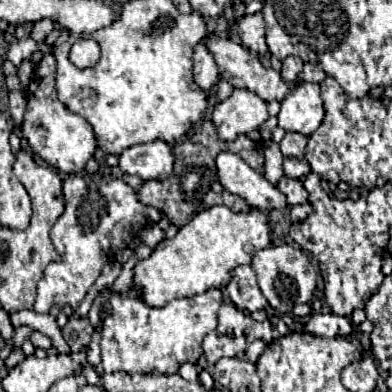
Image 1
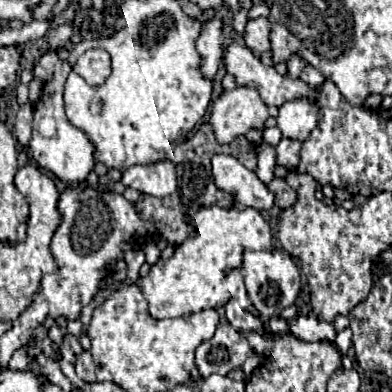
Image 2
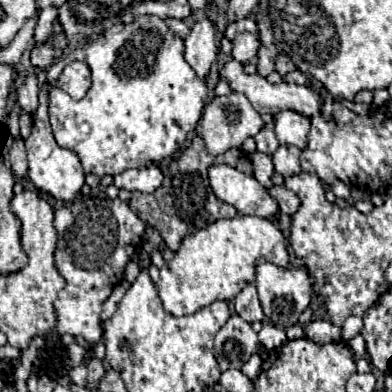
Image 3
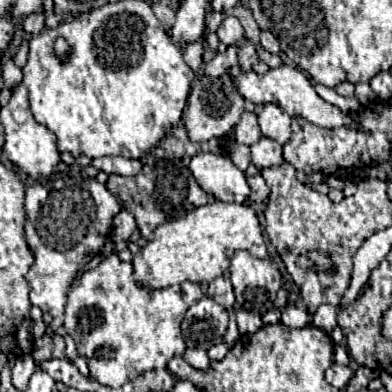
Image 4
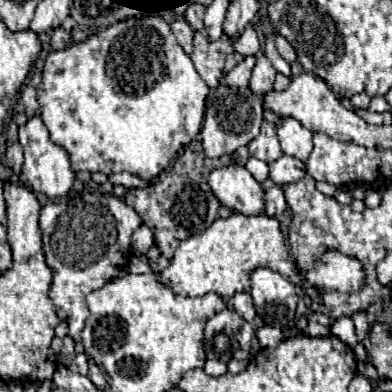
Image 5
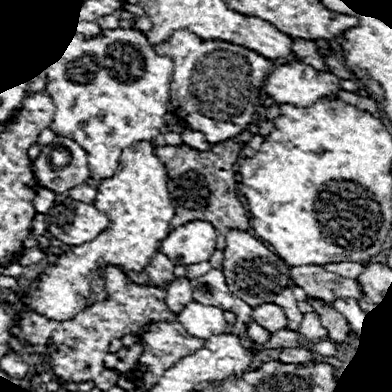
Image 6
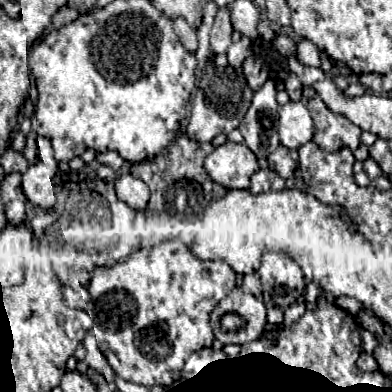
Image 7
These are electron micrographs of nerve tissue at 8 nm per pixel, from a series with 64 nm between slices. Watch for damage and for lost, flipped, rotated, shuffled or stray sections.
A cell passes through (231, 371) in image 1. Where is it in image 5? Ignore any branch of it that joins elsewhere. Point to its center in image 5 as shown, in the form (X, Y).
(213, 368)

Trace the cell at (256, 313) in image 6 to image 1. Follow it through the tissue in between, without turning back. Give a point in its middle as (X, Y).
(369, 23)

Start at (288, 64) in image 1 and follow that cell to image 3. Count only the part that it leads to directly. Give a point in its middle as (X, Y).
(284, 65)

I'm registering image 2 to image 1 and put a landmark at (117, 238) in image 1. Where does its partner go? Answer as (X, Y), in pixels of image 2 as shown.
(116, 250)

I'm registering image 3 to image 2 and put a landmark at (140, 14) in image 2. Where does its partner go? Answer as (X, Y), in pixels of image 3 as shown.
(127, 36)

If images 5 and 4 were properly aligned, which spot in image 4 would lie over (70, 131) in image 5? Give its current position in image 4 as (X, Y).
(52, 116)

